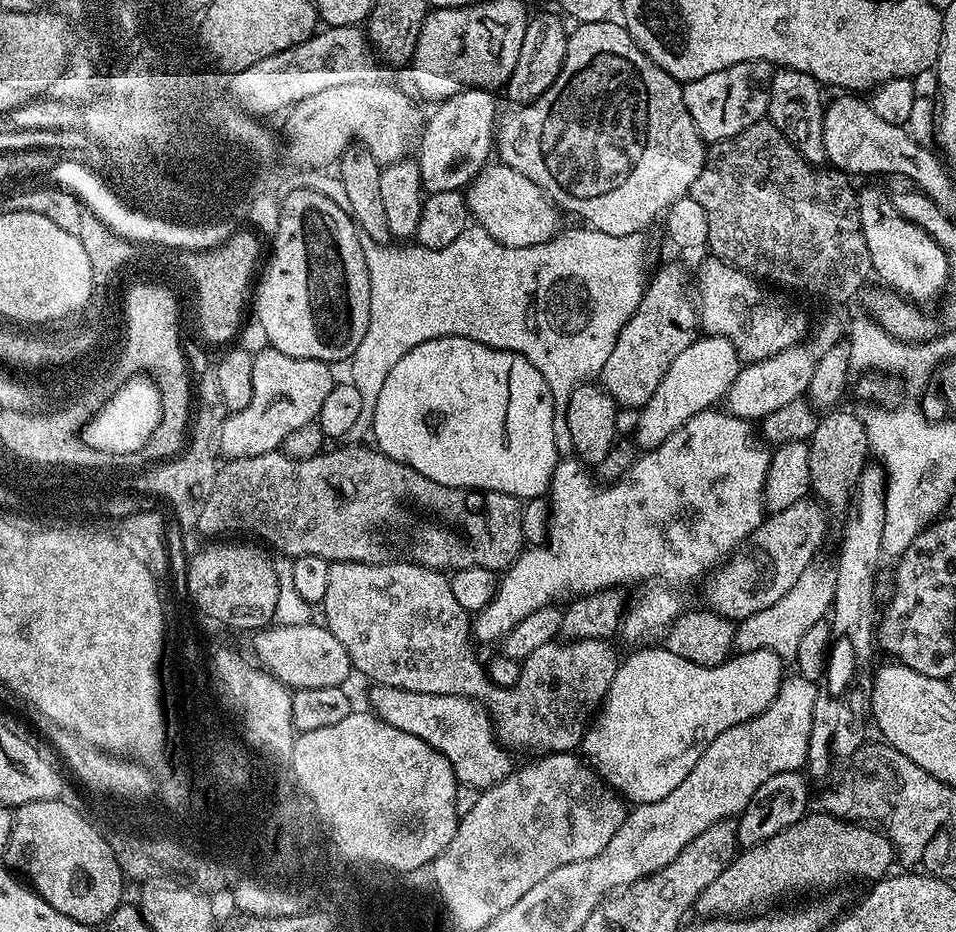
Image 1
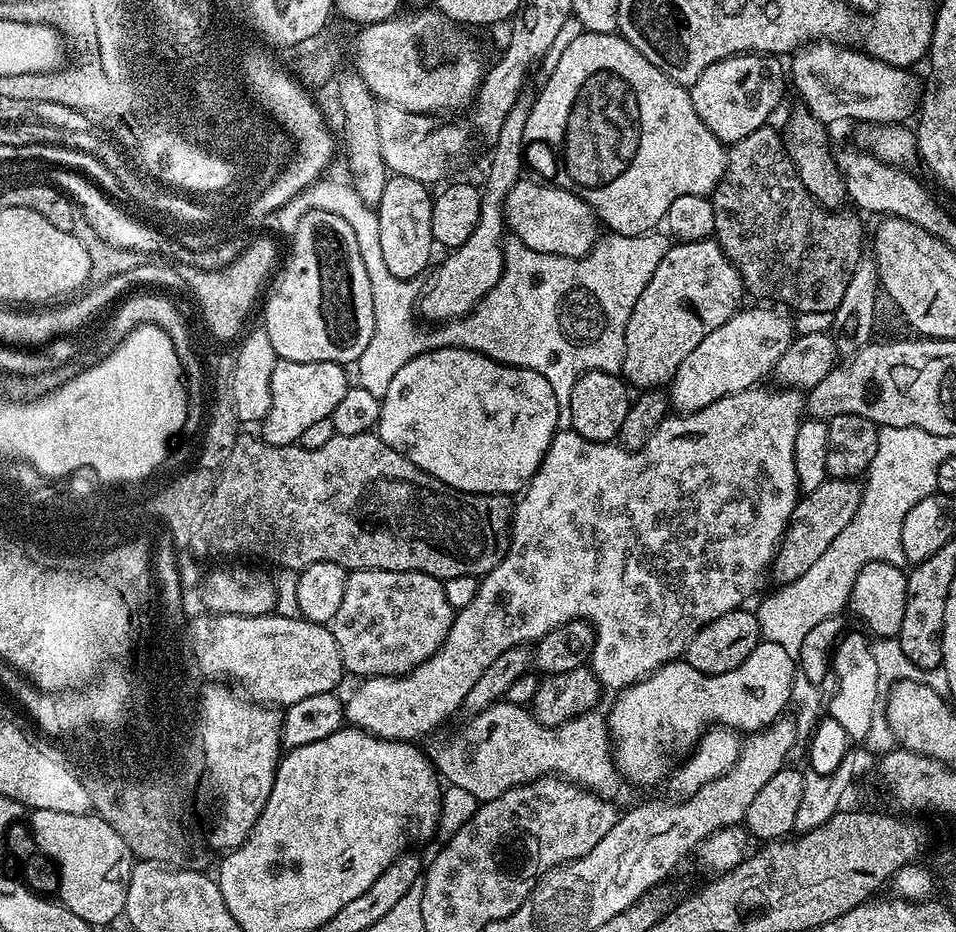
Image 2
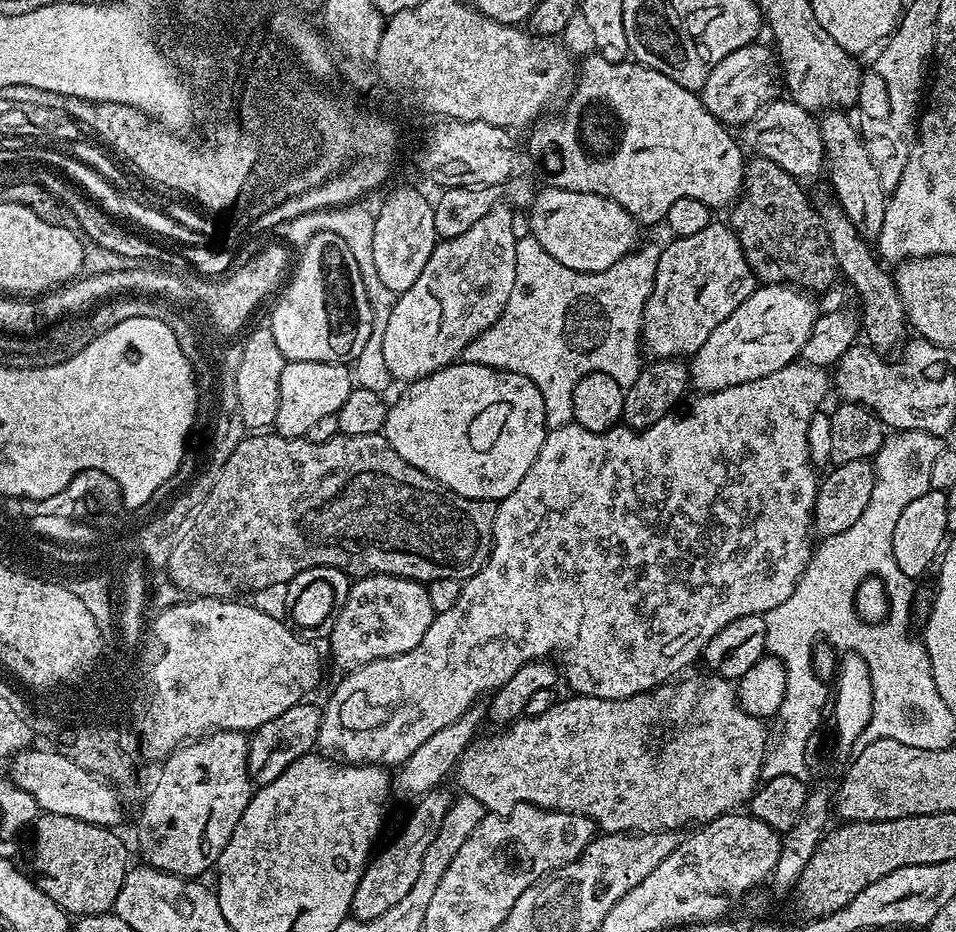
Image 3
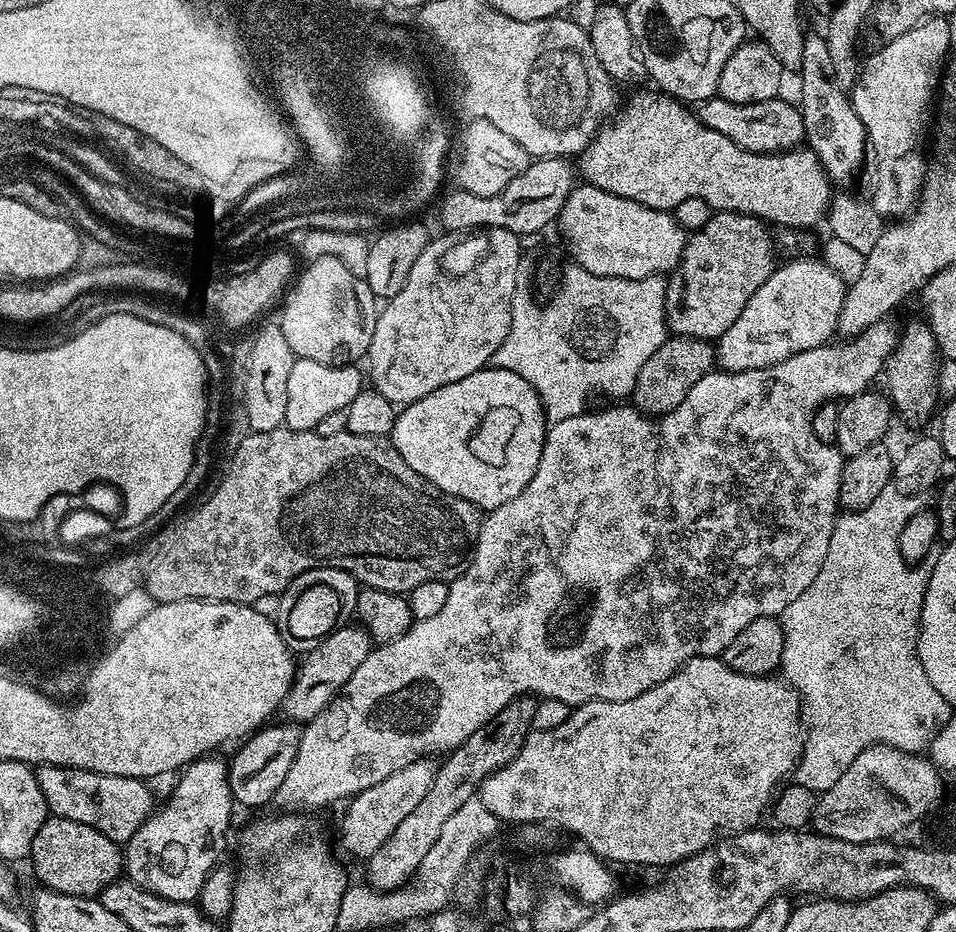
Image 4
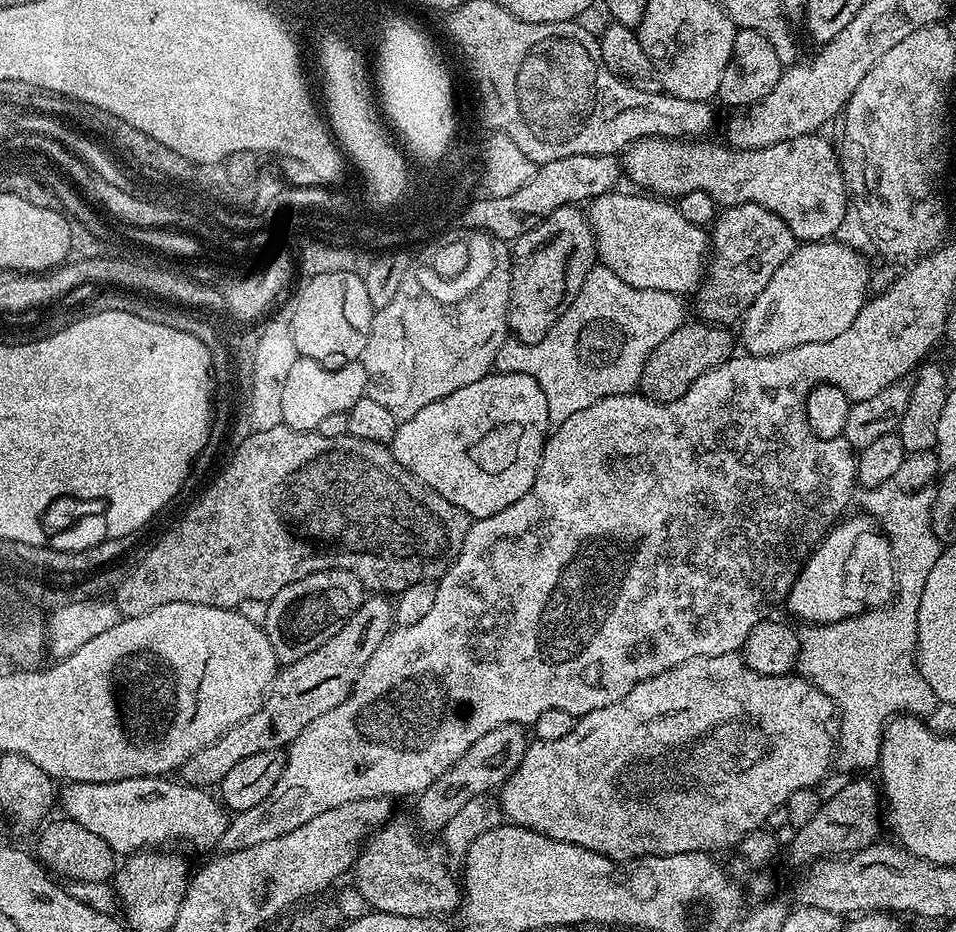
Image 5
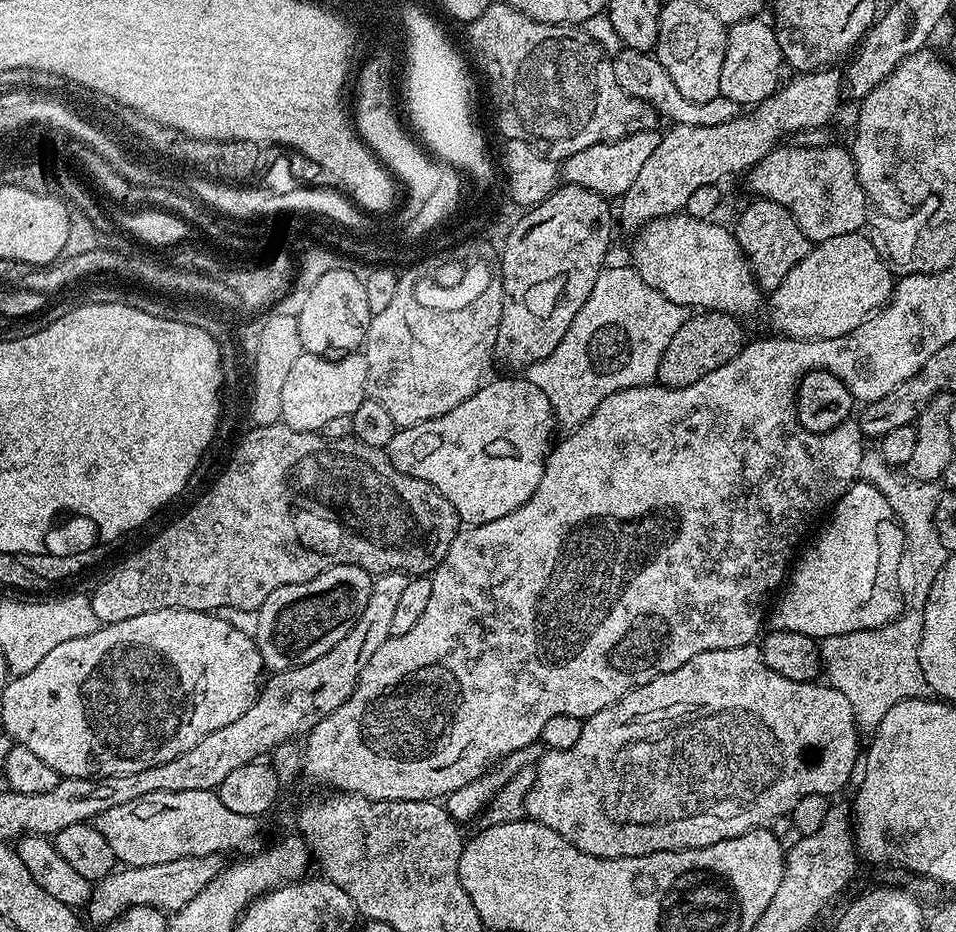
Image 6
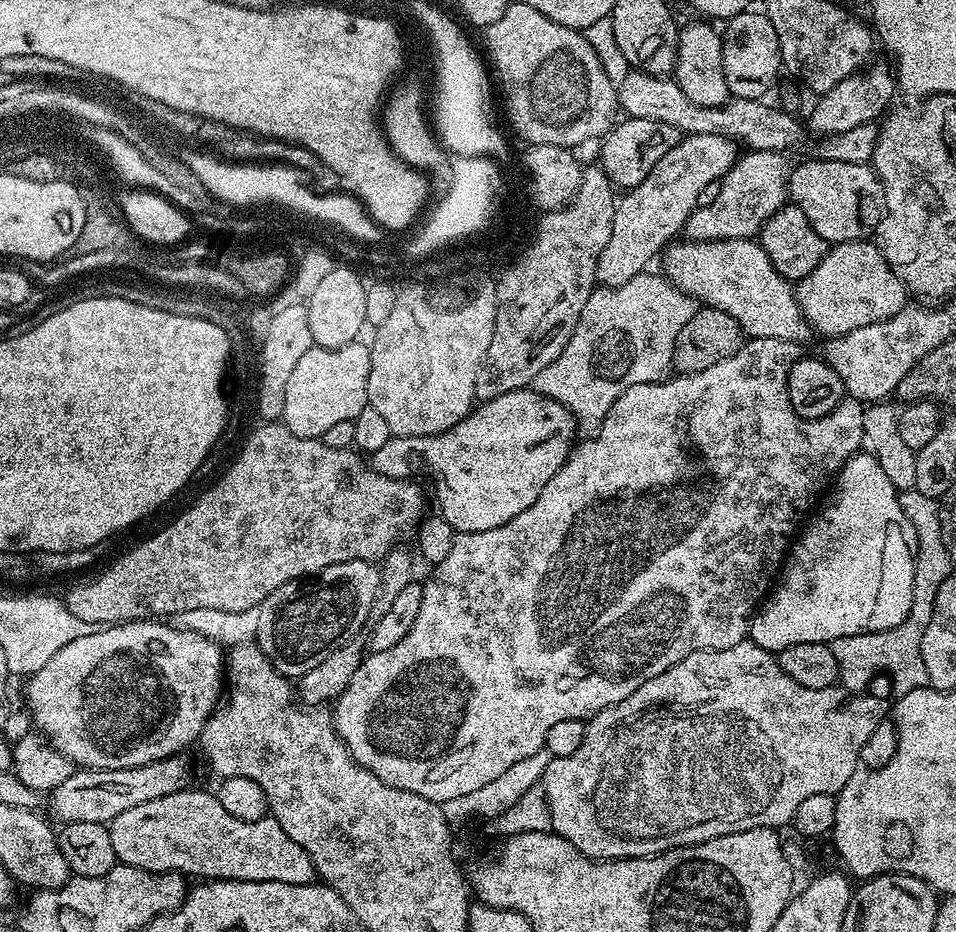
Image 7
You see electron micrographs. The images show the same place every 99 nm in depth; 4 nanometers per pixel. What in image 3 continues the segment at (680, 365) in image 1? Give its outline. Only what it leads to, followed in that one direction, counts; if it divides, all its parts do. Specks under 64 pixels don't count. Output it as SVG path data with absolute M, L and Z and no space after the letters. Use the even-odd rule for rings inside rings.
M790 284L757 287L691 357L691 387L697 393L726 390L774 374L774 370L782 370L782 366L793 363L803 353L806 338L810 338L814 330L818 309L812 300L815 299L809 293Z

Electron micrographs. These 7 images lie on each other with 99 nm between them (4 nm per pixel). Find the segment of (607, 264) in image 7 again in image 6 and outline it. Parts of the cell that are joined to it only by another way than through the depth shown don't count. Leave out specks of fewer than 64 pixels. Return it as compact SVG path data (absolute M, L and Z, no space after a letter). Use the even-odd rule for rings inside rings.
M821 70L818 72L801 72L793 75L793 80L788 85L777 87L776 93L768 96L762 103L755 105L752 112L735 116L730 122L721 122L719 126L682 126L672 124L669 132L661 135L654 154L650 154L650 159L642 165L642 170L638 173L638 178L634 178L634 183L630 185L630 190L619 197L618 200L618 220L631 230L639 230L652 220L657 220L663 216L674 216L684 212L686 202L690 202L690 194L694 190L699 190L701 186L720 184L727 176L736 176L747 173L766 154L770 154L773 148L781 143L780 140L787 132L802 134L811 128L825 127L828 119L836 112L836 107L840 104L840 92L842 96L842 76L836 70Z

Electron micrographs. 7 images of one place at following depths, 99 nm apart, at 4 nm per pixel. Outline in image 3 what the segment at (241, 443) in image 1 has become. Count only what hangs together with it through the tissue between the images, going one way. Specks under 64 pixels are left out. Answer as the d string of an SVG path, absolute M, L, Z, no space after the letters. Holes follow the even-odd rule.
M289 360L282 370L280 405L278 418L274 425L277 436L291 440L304 438L310 426L323 417L336 414L336 411L350 398L354 387L354 376L348 364L327 364L326 362L306 362Z

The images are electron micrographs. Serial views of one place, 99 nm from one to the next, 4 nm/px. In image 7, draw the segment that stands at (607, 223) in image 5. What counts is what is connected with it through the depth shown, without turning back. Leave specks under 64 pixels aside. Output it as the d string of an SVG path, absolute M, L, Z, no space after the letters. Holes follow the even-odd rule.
M677 239L668 245L662 253L664 260L663 275L678 290L690 294L703 307L722 310L722 314L730 314L744 331L745 337L782 338L803 342L814 336L813 329L800 314L796 301L796 290L793 281L788 280L770 262L766 250L755 239L747 240L689 240Z

